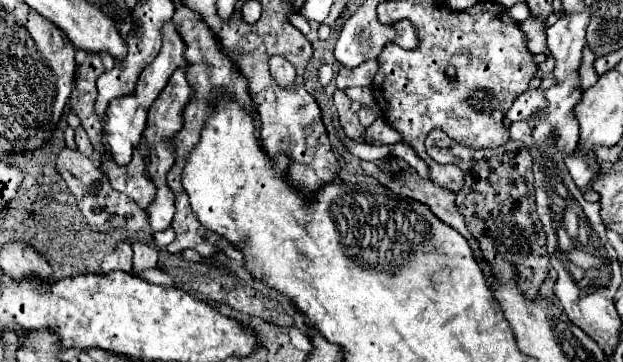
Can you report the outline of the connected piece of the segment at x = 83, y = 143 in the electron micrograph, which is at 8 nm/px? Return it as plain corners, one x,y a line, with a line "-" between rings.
78,126
76,130
74,130
74,140
76,140
76,146
80,148
80,152
84,152
86,156
92,156
92,144
90,144
90,140
88,140
88,134
86,134
86,130
82,128
82,126

